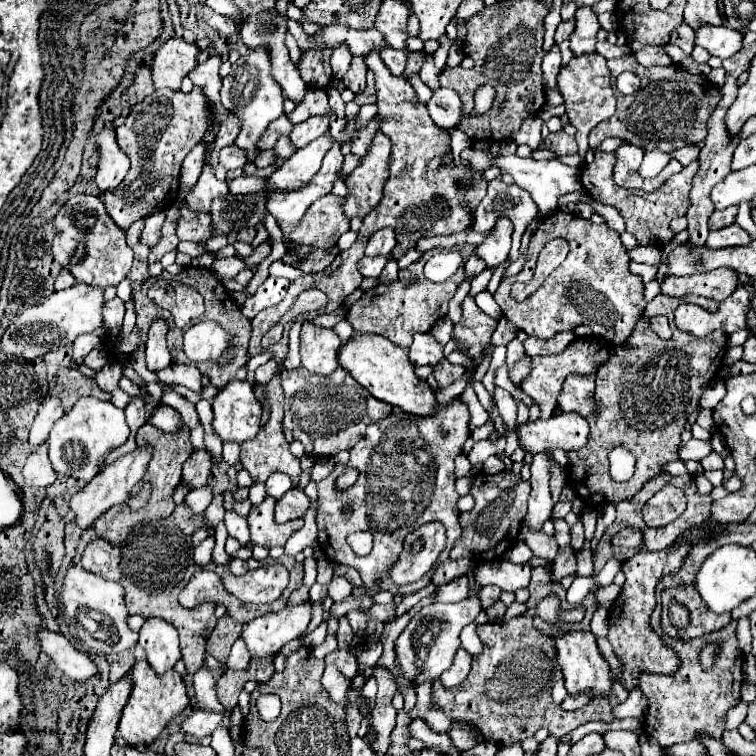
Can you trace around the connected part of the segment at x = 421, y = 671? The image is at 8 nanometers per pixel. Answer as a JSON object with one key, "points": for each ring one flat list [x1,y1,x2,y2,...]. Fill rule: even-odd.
{"points":[[475,582,476,596,472,600,462,600,456,604,430,604,428,614,420,612,416,614,410,624,404,628,404,632,396,640,396,660,398,668,408,684,424,684,440,678,444,670,450,668,452,658,460,646,460,630,474,622,476,614,480,612,479,592,482,588]]}

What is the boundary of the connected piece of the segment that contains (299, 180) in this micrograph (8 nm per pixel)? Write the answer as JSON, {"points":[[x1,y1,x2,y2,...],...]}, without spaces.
{"points":[[318,138,308,146,300,148,280,168,276,168,270,178,266,178,266,186,270,190,298,190,300,186,306,186,306,182,310,182,310,178,318,174,328,148,328,138]]}

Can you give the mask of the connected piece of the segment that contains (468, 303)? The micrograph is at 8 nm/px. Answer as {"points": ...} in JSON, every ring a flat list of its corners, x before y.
{"points":[[466,296,462,304,462,318,454,324,454,340,458,342,458,352,476,360,488,348,490,338,496,330,496,320,486,316,476,302]]}

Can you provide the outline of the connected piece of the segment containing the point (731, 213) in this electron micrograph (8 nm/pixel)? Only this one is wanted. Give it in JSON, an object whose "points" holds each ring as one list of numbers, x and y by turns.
{"points":[[728,206,724,210,714,210,714,214,708,220,710,230,718,230,718,228,734,224,736,222,736,214,738,214,738,206]]}

